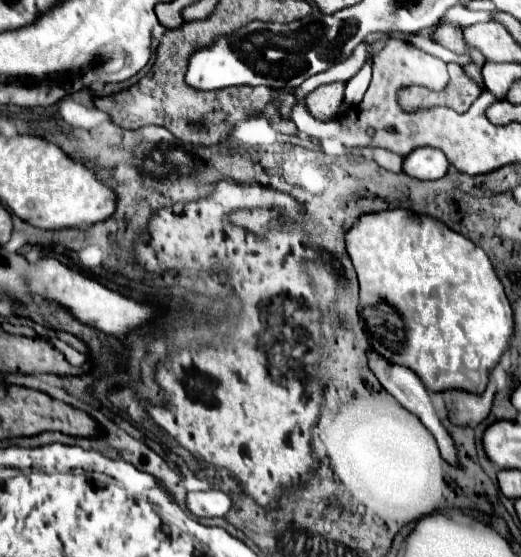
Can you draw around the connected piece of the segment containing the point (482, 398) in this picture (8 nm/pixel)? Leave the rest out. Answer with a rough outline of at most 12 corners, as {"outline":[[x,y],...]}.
{"outline":[[490,374],[484,392],[444,390],[454,424],[476,426],[490,414],[496,392]]}

